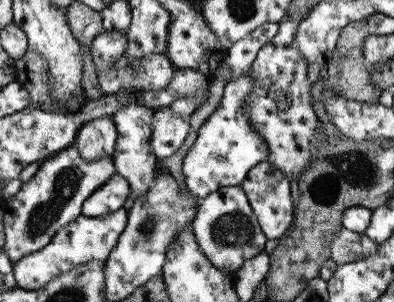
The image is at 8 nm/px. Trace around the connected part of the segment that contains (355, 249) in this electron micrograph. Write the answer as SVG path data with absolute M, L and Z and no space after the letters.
M342 226L332 240L330 258L340 267L369 258L377 252L377 247L378 244L365 233L353 232Z

